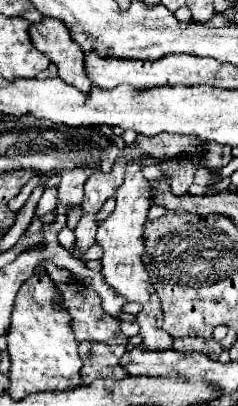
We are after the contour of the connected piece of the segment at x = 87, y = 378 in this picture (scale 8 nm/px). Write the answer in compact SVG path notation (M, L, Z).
M83 341L78 347L79 355L84 361L80 371L84 385L94 379L124 379L128 373L118 365L118 359L124 355L124 345L107 345L98 342Z

